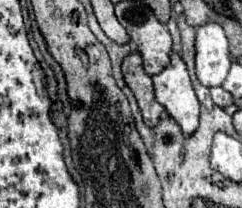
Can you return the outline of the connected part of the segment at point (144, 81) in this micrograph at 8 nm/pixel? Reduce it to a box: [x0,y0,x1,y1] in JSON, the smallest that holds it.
[122,52,162,126]

